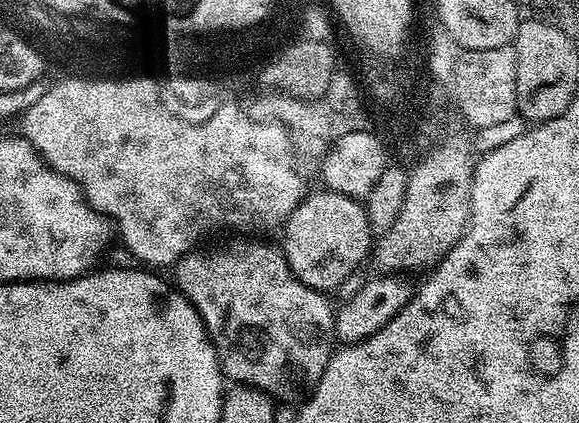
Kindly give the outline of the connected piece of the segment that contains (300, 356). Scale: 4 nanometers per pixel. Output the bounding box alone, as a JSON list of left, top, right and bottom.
[172,241,336,402]

